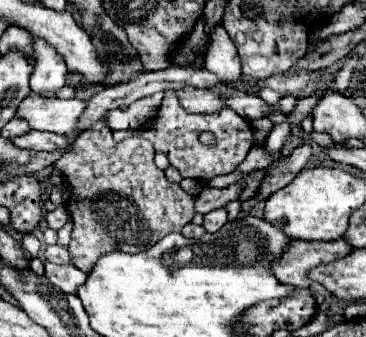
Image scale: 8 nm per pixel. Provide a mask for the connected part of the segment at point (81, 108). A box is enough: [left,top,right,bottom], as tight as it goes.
[18,93,86,135]

